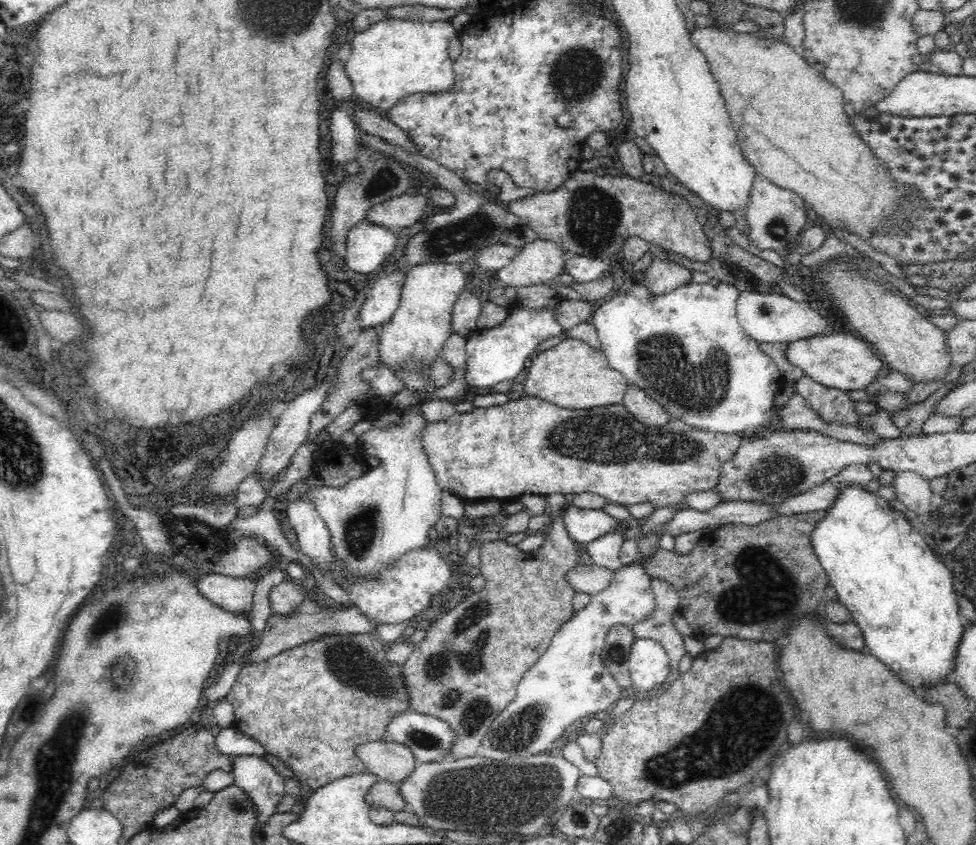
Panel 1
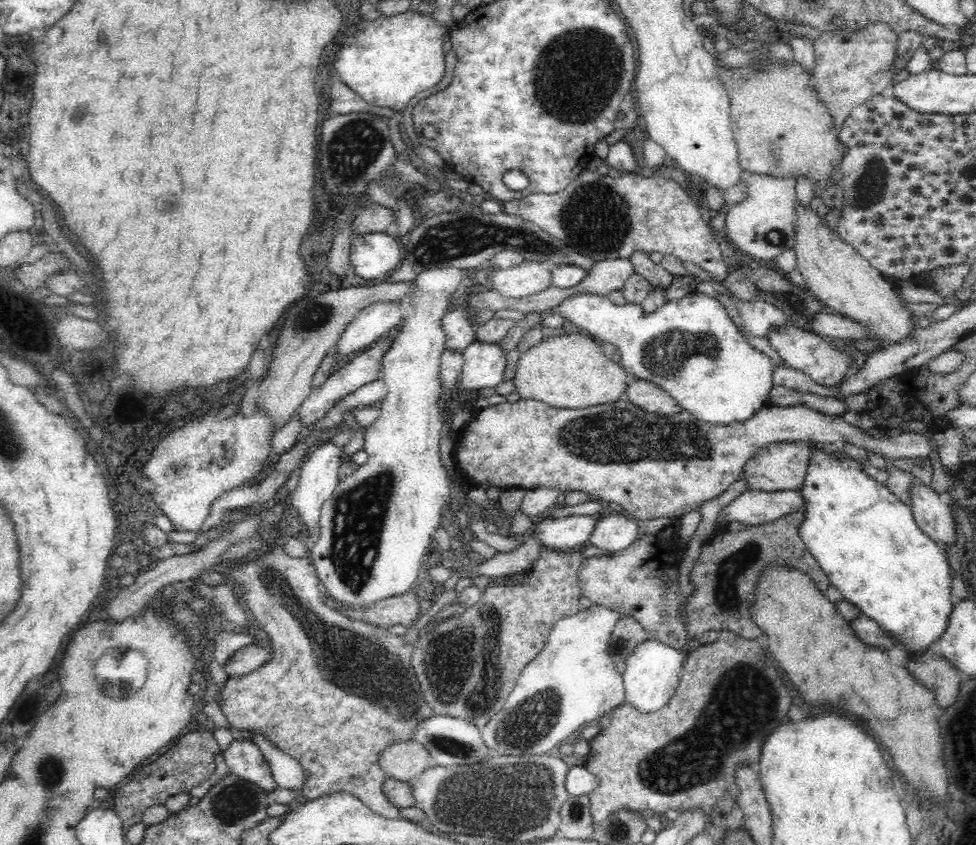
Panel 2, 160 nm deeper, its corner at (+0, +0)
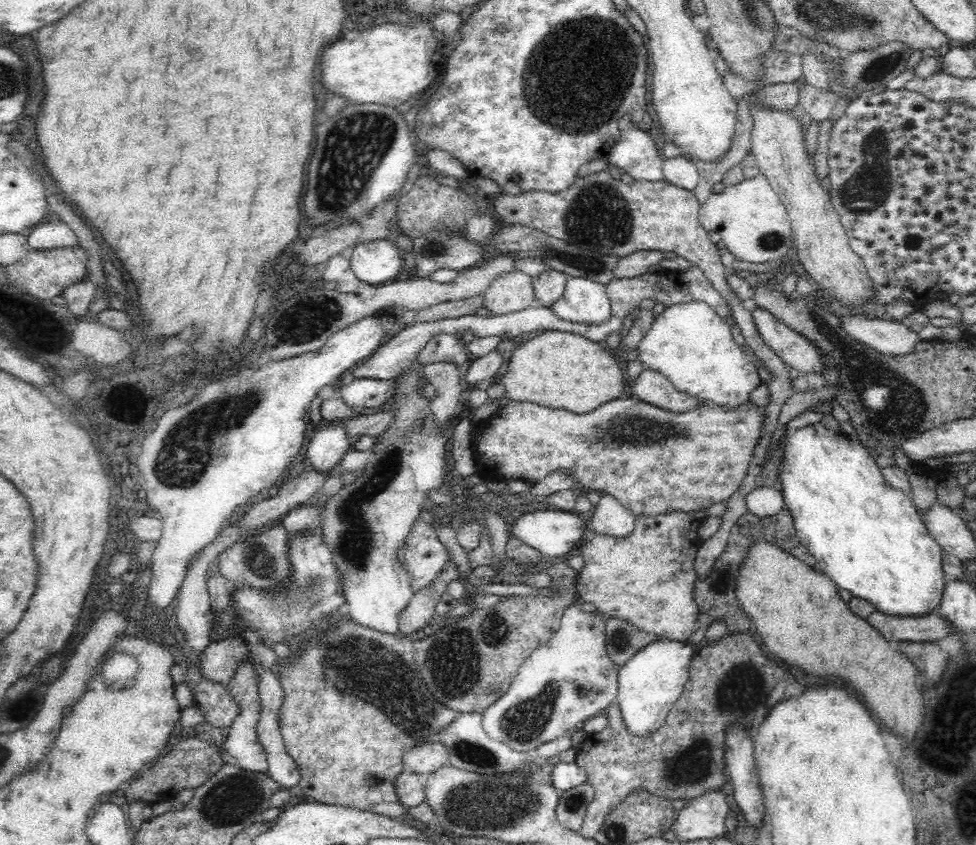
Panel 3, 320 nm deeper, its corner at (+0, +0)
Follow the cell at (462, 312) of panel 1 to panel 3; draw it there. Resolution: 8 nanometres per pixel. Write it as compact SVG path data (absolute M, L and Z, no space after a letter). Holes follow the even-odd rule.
M446 333L433 336L419 353L420 365L448 362L456 365L456 369L462 375L465 374L471 361L467 354L466 344L460 340L460 337Z

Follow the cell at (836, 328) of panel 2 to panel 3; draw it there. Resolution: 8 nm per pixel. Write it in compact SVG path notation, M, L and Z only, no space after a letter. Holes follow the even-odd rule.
M842 312L840 321L842 329L854 340L887 355L907 355L922 342L918 332L899 320L867 315L856 317Z

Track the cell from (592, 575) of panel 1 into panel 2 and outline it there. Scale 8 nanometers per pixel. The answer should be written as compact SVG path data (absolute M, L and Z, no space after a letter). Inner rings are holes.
M664 518L637 520L636 539L629 548L611 553L610 556L588 556L583 560L579 574L579 585L584 598L591 600L594 605L600 605L620 613L622 617L634 617L650 637L657 642L666 643L675 649L688 650L690 641L687 638L688 618L686 618L686 598L679 593L679 582L676 573L682 563L685 552L682 540L679 518Z

